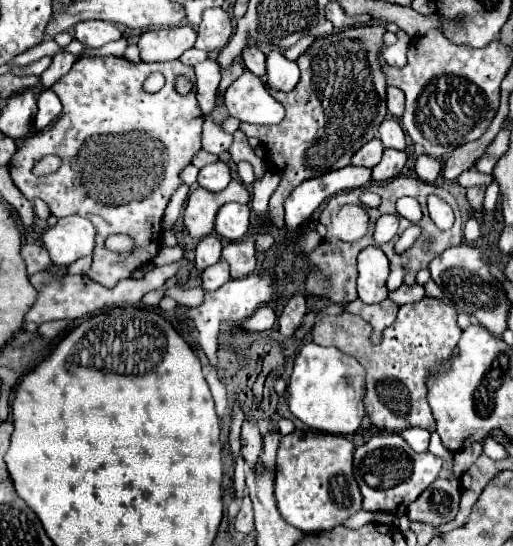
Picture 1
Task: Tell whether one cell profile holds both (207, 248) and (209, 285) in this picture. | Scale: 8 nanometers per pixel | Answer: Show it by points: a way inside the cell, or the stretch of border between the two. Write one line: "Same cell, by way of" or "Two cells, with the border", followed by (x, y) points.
Two cells, with the border (199, 274), (202, 271), (205, 271), (208, 267), (211, 267), (212, 265), (218, 263), (218, 261), (220, 261), (221, 258)

